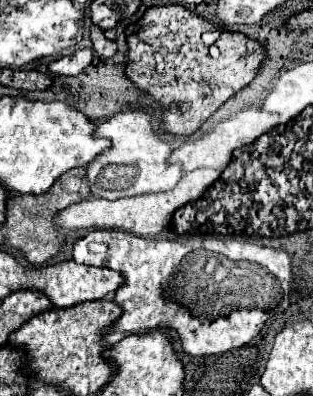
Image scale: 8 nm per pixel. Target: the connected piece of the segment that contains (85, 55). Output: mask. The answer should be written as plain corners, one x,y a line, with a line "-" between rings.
79,50
71,56
51,62
49,72
59,74
59,76
77,76
91,64
91,58
93,58
93,50

